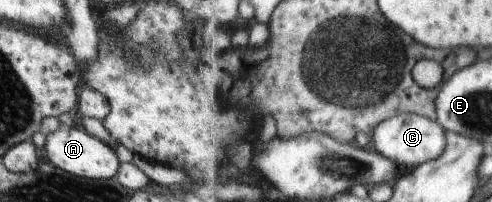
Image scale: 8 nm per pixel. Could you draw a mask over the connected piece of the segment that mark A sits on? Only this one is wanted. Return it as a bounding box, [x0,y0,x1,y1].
[42,124,121,180]

